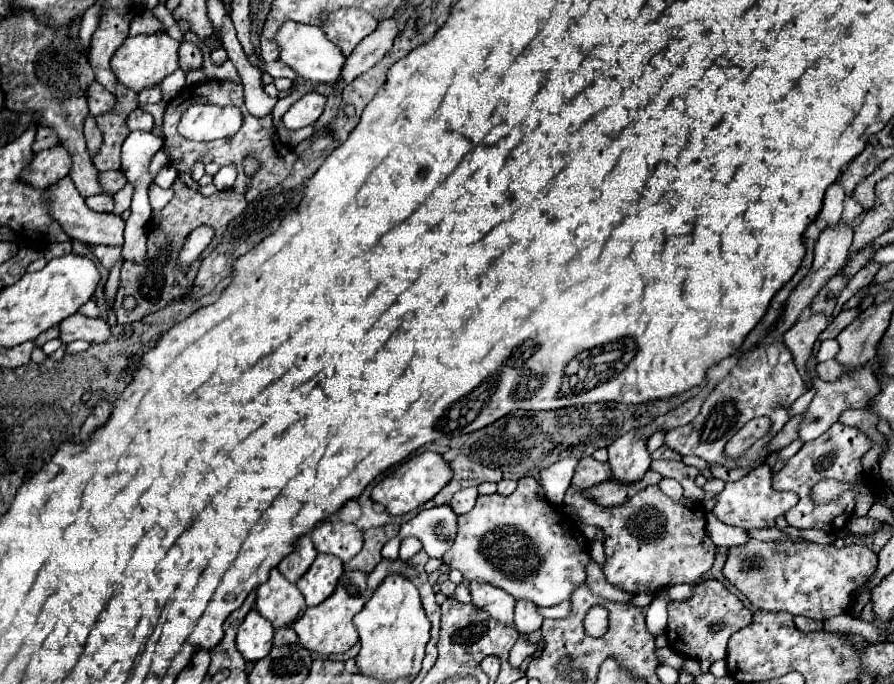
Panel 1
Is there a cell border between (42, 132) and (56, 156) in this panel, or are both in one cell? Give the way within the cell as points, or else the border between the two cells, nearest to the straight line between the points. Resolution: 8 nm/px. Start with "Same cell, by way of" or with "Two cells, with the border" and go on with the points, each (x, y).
Two cells, with the border (36, 154), (39, 153), (39, 151), (44, 151), (45, 149), (55, 147), (55, 145), (58, 145), (60, 142)

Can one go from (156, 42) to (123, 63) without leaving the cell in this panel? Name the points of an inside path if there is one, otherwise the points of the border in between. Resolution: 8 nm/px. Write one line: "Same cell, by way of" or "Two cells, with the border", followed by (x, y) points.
Same cell, by way of (138, 51)

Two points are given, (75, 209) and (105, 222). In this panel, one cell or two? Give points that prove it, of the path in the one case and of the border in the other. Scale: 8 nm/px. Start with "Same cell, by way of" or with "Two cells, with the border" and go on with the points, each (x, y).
Same cell, by way of (89, 222)

